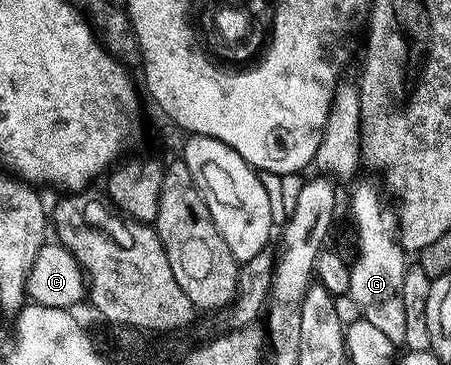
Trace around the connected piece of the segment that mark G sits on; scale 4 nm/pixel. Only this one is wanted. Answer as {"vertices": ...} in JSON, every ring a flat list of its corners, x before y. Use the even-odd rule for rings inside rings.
{"vertices":[[357,187,353,191,353,223,357,226,357,260,351,263,348,297,360,311,360,318,383,329,394,345,404,344,407,317,403,313,401,286,407,266,407,255,397,238,397,220,385,212,381,199,373,187]]}

